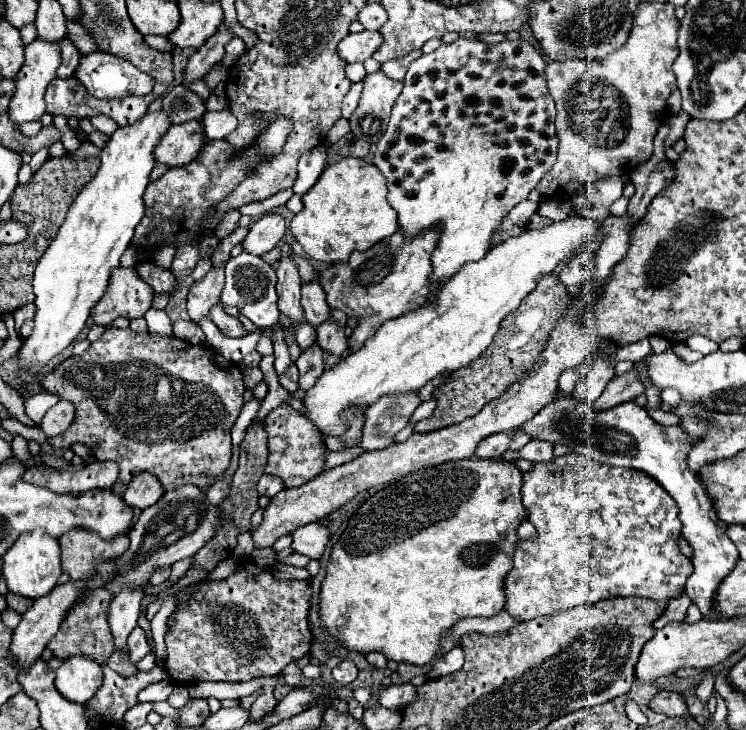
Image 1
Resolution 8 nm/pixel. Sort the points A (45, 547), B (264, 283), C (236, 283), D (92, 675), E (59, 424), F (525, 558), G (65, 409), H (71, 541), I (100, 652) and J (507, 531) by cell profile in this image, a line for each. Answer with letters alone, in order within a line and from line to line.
A
B C
D
E G
F
H
I
J

